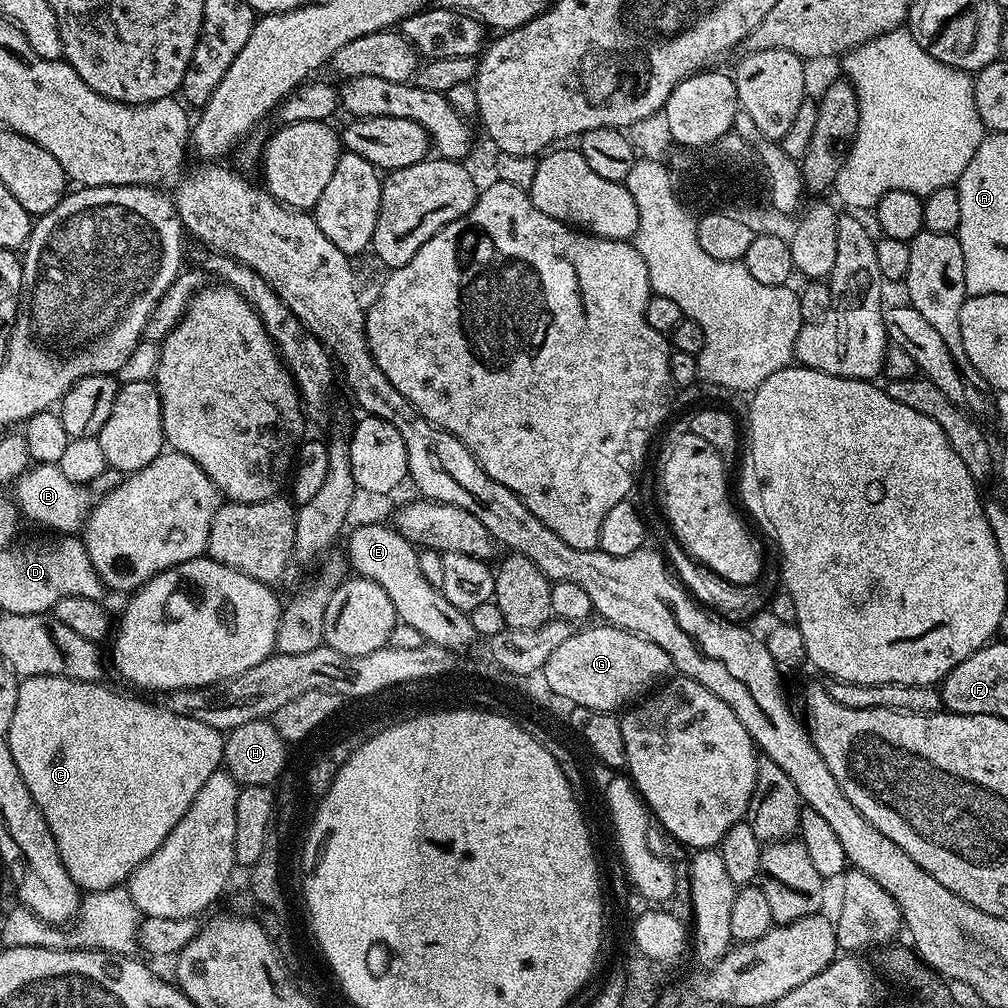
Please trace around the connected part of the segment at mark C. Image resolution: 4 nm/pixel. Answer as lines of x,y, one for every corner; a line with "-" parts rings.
30,676
21,679
18,684
14,718
6,733
10,754
14,754
14,766
18,766
18,774
22,774
22,782
26,782
26,790
30,790
32,800
38,806
38,810
42,810
50,826
50,834
54,834
54,842
58,846
62,866
66,866
66,874
70,874
76,887
85,893
123,885
132,871
142,862
146,862
146,858
150,858
150,854
154,854
154,850
158,850
162,842
166,842
170,830
174,830
174,826
182,822
186,810
190,810
194,798
198,798
198,790
206,786
206,778
221,771
224,762
225,737
221,729
206,726
206,722
198,722
174,714
159,703
147,704
146,701
139,700
144,698
136,696
123,696
122,693
107,688
104,682
91,684
85,680
71,680
65,676

